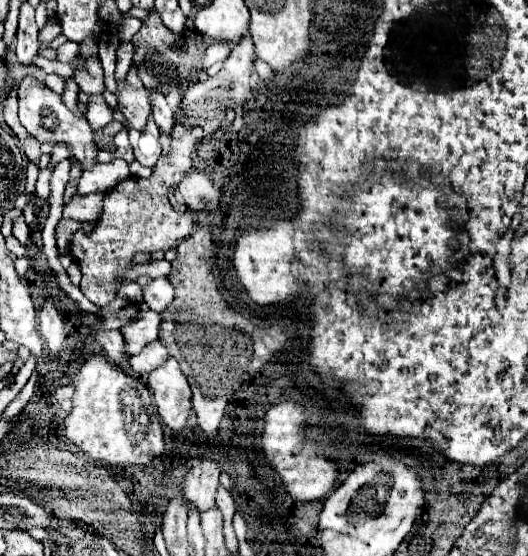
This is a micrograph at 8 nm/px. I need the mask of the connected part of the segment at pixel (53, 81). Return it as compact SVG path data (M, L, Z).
M47 74L45 76L44 83L47 87L59 95L61 95L65 89L65 79L61 78L57 74Z

